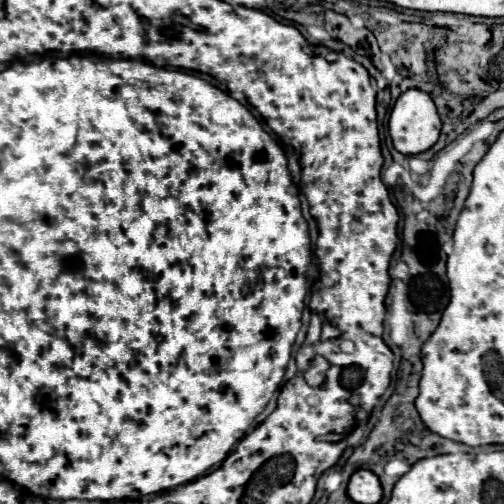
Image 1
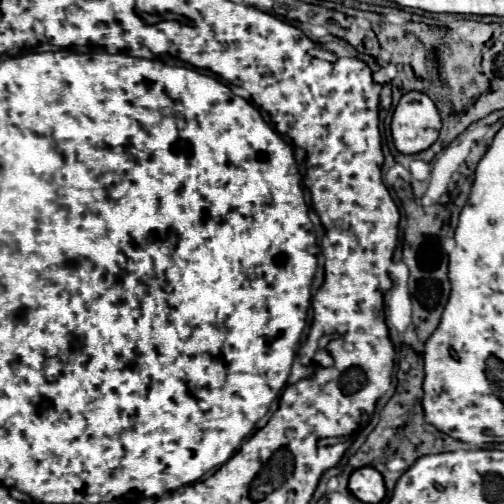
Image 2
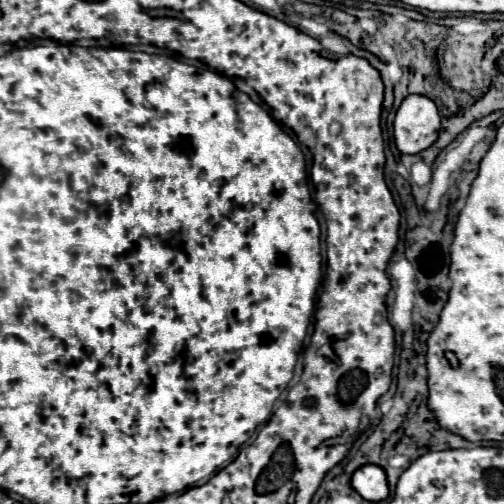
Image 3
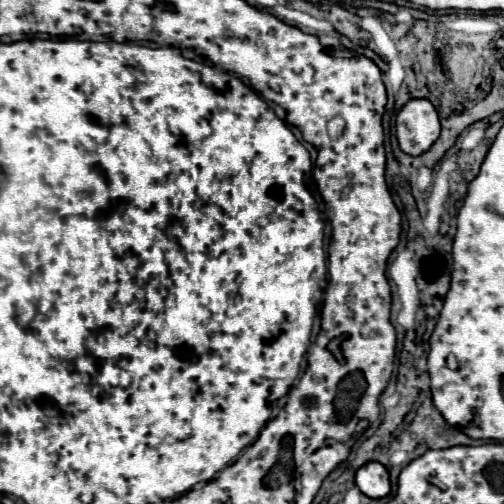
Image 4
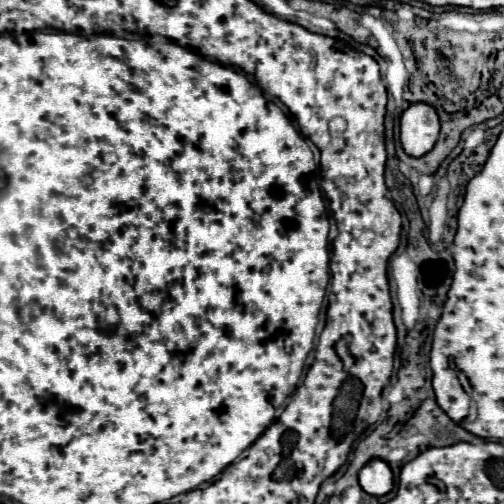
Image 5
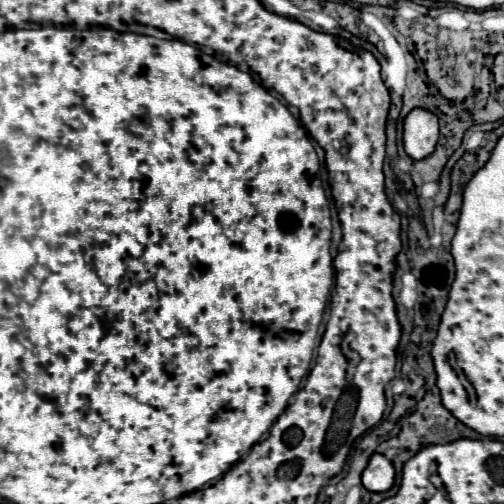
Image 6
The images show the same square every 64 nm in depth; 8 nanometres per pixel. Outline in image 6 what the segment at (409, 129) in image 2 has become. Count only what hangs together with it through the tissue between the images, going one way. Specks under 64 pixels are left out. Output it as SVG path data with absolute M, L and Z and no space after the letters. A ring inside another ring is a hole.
M422 108L412 110L404 120L404 150L410 158L430 156L438 142L438 118Z

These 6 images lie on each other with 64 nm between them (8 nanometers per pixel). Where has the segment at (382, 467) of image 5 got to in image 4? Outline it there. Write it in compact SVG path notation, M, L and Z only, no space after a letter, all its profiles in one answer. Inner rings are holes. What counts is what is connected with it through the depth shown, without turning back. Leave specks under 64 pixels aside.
M368 462L356 472L356 486L370 498L384 498L390 492L390 474L384 464Z

